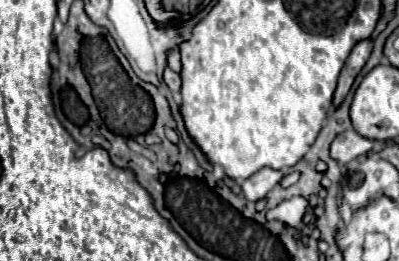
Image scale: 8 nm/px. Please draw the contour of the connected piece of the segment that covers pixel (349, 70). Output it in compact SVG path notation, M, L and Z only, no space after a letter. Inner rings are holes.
M365 38L365 40L361 40L361 42L357 42L355 48L351 50L351 54L349 54L349 58L347 58L347 62L345 62L345 66L343 66L343 70L341 70L341 76L339 76L339 84L337 84L335 100L333 100L335 104L341 104L341 100L347 96L347 92L349 92L355 76L357 76L357 74L361 72L361 68L365 66L371 50L373 50L373 40L371 40L371 38Z

